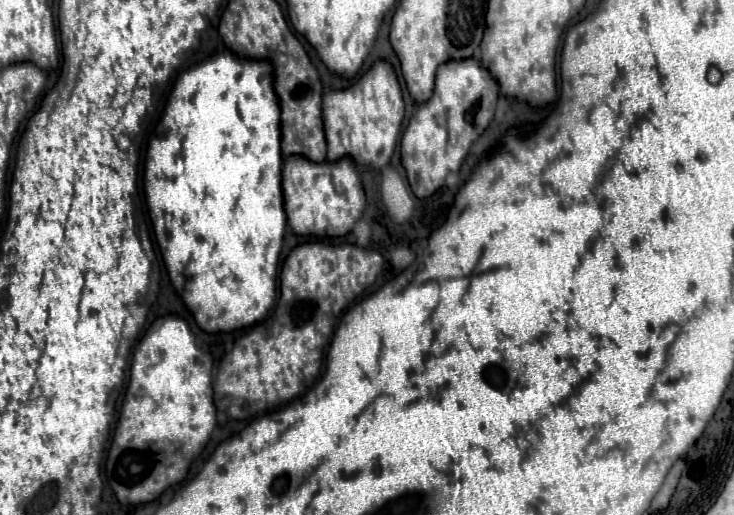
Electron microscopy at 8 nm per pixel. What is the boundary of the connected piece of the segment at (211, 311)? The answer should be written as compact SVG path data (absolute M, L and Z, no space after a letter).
M224 51L198 67L188 69L182 73L168 97L164 107L164 115L160 117L152 139L148 141L146 153L146 167L144 167L144 191L146 191L146 205L150 213L150 221L154 227L154 235L170 275L170 281L178 295L182 297L186 309L192 313L196 325L206 333L228 333L234 329L250 327L264 319L268 309L276 299L276 271L278 271L278 257L282 249L282 235L286 227L286 215L282 207L282 189L280 189L280 173L282 173L282 155L280 155L280 107L272 87L272 67L260 61L244 61L238 59L234 53Z

